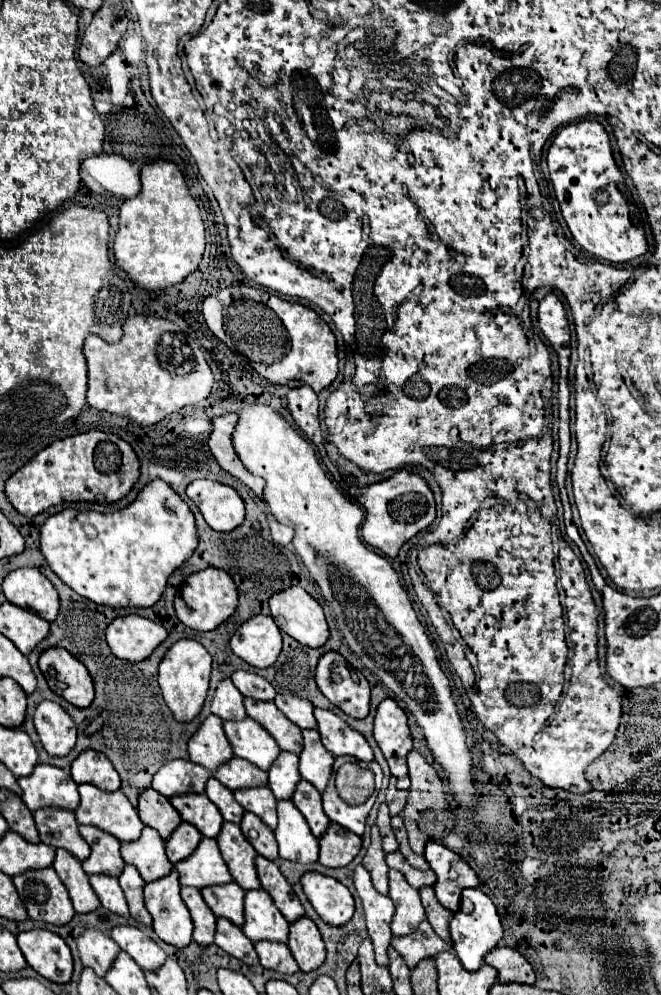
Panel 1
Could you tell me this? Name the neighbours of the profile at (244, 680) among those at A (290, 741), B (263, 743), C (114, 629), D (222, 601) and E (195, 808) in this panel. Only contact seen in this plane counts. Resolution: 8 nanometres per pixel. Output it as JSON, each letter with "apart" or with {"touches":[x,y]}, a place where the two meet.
{"A":{"touches":[258,699]},"B":"apart","C":"apart","D":"apart","E":"apart"}

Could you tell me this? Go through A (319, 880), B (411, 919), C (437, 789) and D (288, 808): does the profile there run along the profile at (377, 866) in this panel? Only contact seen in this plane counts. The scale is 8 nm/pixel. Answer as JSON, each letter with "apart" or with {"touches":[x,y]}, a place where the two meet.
{"A":"apart","B":{"touches":[387,882]},"C":"apart","D":"apart"}

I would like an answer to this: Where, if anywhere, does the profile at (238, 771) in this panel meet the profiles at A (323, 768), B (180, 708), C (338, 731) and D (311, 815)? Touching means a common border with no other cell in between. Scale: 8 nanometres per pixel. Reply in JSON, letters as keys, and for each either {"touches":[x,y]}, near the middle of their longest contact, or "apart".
{"A":"apart","B":"apart","C":"apart","D":"apart"}

